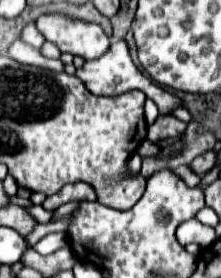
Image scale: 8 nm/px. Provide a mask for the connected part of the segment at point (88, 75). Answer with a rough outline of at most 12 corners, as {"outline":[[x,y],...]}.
{"outline":[[114,41],[76,77],[94,95],[140,89],[160,115],[180,107],[134,65],[126,41]]}

